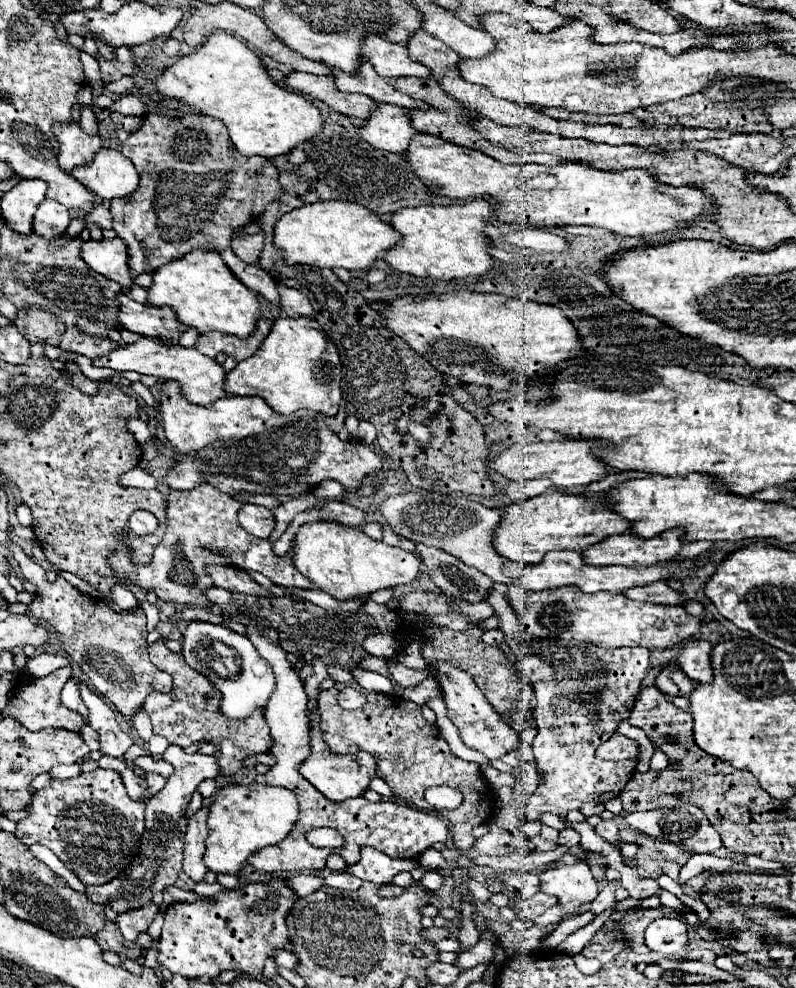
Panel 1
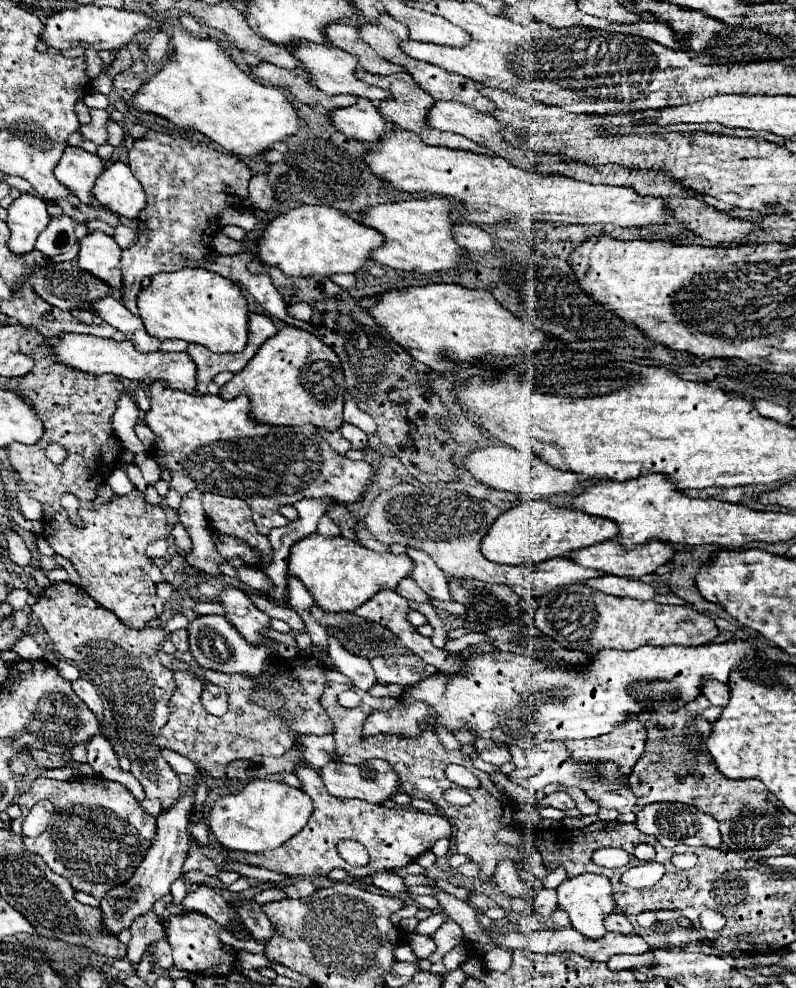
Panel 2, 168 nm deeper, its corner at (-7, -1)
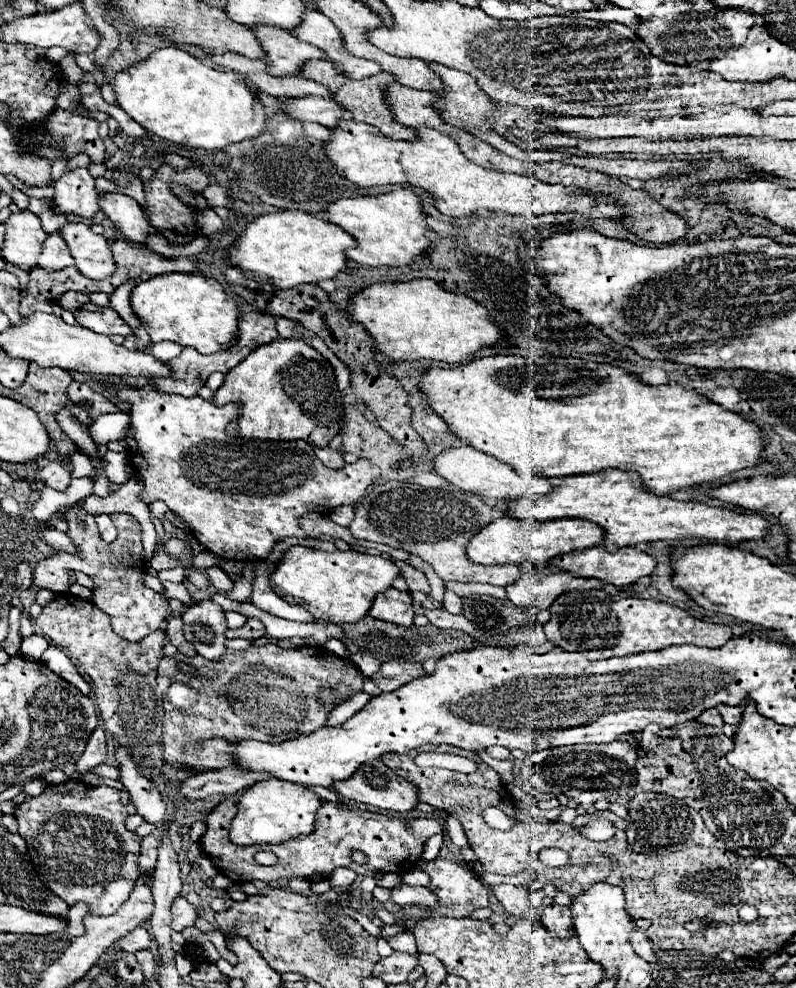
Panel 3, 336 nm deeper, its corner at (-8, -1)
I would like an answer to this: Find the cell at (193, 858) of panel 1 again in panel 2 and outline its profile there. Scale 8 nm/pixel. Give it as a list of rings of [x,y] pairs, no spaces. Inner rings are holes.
[[[199,885],[193,893],[187,893],[183,899],[183,905],[187,911],[199,911],[219,925],[225,925],[225,929],[231,927],[231,923],[241,923],[241,917],[227,905],[227,901],[213,889]]]

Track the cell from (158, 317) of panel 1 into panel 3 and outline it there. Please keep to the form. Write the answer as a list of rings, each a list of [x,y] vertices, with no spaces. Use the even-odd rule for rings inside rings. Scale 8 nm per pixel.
[[[86,303],[74,315],[82,327],[102,335],[122,335],[122,337],[134,335],[132,329],[122,321],[122,317],[118,317],[118,313],[114,313],[114,309],[110,307],[98,307],[94,303]]]

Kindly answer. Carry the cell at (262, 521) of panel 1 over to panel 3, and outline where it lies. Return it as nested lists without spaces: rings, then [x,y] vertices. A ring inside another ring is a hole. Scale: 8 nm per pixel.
[[[152,387],[120,391],[124,401],[132,403],[130,431],[126,435],[128,457],[140,479],[144,481],[142,501],[150,503],[162,499],[174,513],[178,513],[186,525],[196,533],[196,539],[216,557],[232,561],[264,561],[268,559],[274,543],[282,537],[306,537],[298,525],[298,517],[316,511],[326,515],[334,507],[354,505],[380,475],[380,469],[368,459],[344,465],[342,469],[330,469],[314,457],[314,445],[308,441],[246,441],[242,437],[230,437],[226,427],[240,413],[240,407],[228,403],[224,407],[196,397],[178,397],[156,391]]]

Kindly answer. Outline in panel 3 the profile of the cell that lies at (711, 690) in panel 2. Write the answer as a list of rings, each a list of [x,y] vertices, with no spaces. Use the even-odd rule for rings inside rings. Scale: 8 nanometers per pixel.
[[[716,705],[716,709],[720,711],[722,719],[730,725],[738,725],[740,717],[742,717],[742,707],[730,707],[730,705]]]

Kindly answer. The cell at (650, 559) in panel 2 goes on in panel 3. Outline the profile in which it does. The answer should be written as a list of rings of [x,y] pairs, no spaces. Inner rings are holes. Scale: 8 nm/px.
[[[596,545],[596,547],[582,549],[582,551],[564,553],[562,557],[554,557],[548,565],[568,571],[576,577],[596,577],[596,579],[602,579],[604,583],[612,583],[616,587],[626,587],[626,585],[636,583],[640,577],[650,575],[656,569],[656,557],[652,557],[644,551],[638,551],[636,547],[626,547],[626,549],[618,549],[616,553],[610,553],[610,551],[602,549],[602,545]]]

